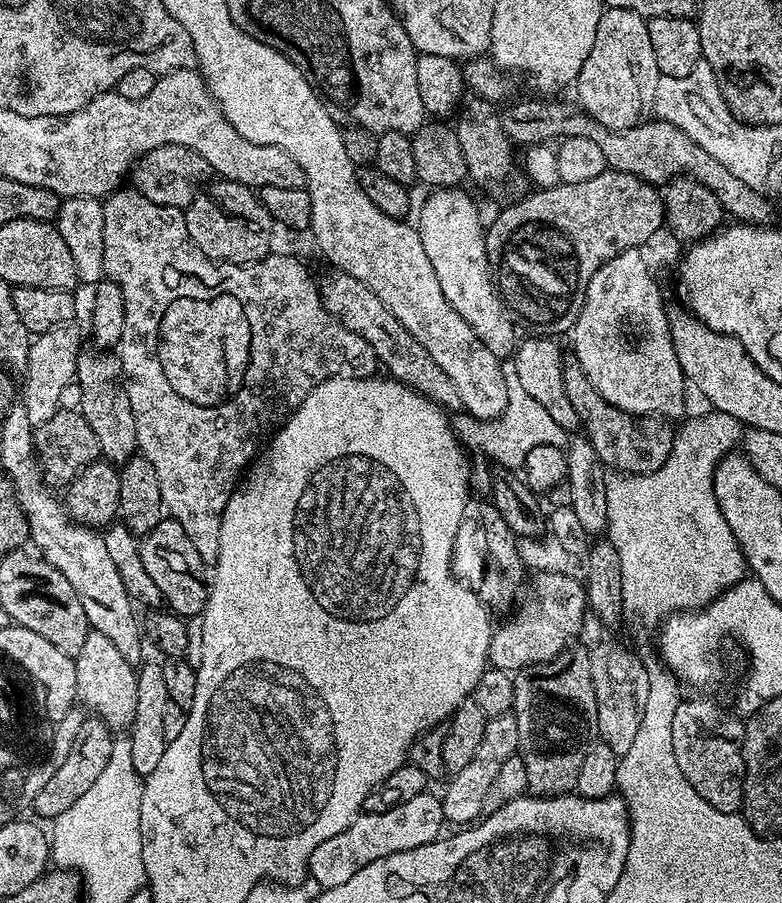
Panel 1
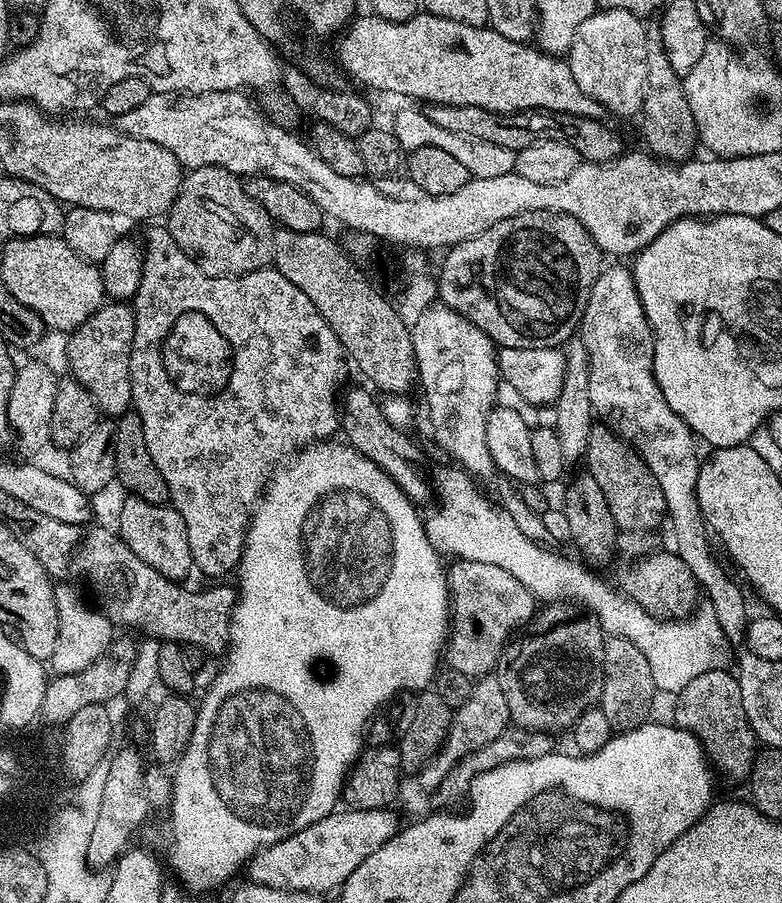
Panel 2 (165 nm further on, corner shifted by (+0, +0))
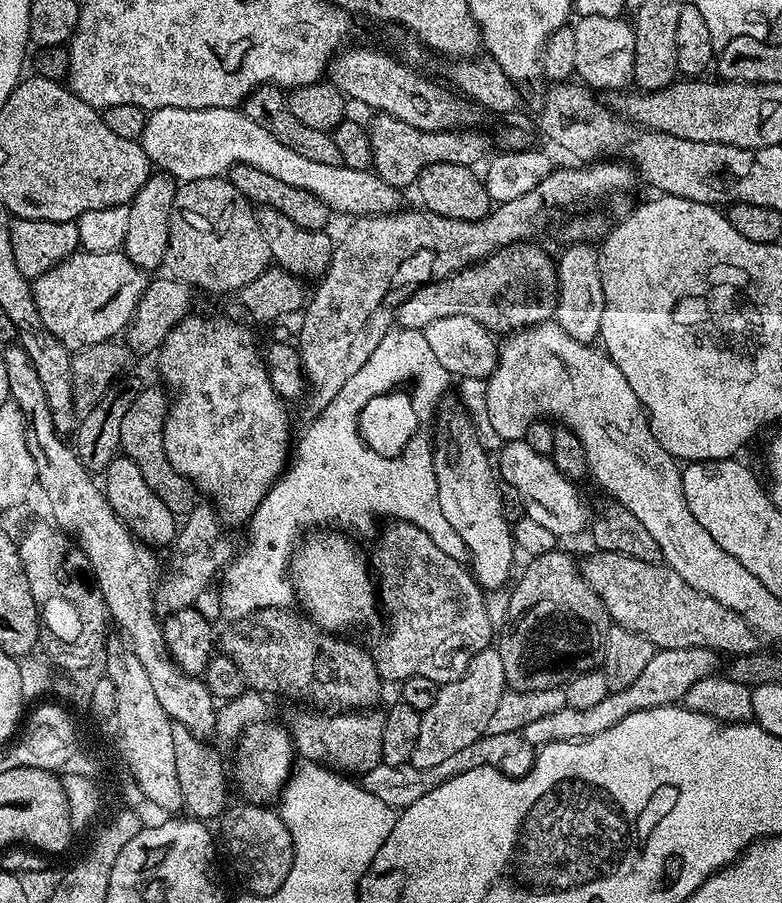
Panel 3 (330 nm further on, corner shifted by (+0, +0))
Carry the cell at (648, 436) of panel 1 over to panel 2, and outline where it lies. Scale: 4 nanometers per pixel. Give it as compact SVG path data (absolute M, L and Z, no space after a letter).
M600 422L593 423L588 435L586 453L586 471L592 475L594 482L606 498L606 506L610 506L610 514L614 514L617 529L628 532L652 532L660 523L665 523L668 507L662 494L662 486L658 486L658 478L648 469L647 463L640 460Z

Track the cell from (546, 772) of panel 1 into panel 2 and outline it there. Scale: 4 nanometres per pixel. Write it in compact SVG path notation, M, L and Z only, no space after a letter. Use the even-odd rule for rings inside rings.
M582 615L577 620L552 624L545 632L533 636L517 635L504 645L494 674L502 686L502 694L506 694L508 715L515 727L557 734L563 728L571 729L584 711L599 705L604 685L606 635L597 620ZM520 652L528 652L521 668Z

